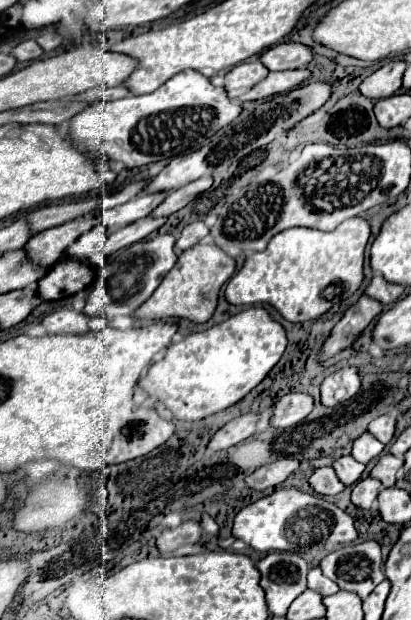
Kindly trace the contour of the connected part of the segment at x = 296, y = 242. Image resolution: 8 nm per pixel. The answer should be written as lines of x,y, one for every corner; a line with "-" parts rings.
351,217
333,231
293,227
277,233
265,251
251,253
225,289
233,305
273,305
287,321
303,323
317,319
333,307
333,301
349,299
363,283
365,245
371,225
363,217

